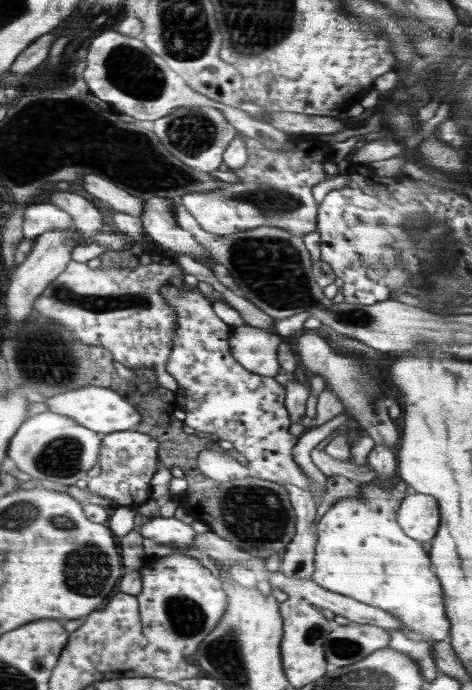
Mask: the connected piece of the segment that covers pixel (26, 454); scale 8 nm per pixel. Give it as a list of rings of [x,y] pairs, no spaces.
[[[46,411],[29,416],[10,439],[7,456],[30,478],[48,480],[64,486],[87,479],[87,473],[98,463],[102,435],[78,424],[73,418]]]

